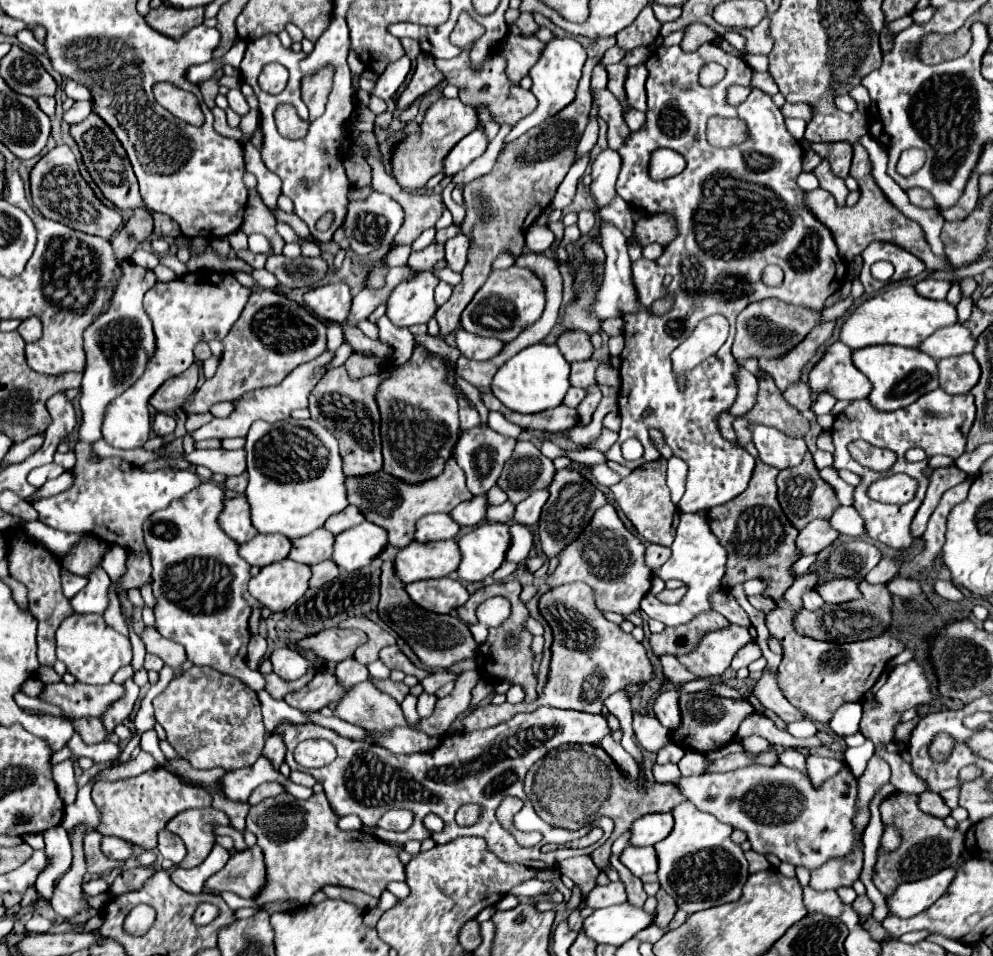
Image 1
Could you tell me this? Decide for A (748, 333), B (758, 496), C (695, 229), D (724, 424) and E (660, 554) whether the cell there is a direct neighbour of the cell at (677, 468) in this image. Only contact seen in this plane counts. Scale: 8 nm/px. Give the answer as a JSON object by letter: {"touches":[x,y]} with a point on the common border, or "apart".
{"A":"apart","B":"apart","C":{"touches":[685,476]},"D":"apart","E":"apart"}

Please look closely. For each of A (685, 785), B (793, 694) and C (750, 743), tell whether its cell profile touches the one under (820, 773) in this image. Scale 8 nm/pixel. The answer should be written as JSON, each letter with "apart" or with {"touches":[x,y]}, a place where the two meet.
{"A":{"touches":[825,780]},"B":"apart","C":"apart"}

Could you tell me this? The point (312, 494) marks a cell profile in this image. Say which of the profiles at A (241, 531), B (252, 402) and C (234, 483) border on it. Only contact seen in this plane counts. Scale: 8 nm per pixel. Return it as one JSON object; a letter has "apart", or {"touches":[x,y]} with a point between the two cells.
{"A":{"touches":[249,514]},"B":{"touches":[265,421]},"C":{"touches":[247,482]}}

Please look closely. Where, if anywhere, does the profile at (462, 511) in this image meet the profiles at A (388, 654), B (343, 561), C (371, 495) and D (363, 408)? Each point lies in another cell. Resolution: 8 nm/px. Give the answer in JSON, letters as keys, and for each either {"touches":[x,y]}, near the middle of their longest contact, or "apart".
{"A":"apart","B":"apart","C":{"touches":[461,502]},"D":"apart"}

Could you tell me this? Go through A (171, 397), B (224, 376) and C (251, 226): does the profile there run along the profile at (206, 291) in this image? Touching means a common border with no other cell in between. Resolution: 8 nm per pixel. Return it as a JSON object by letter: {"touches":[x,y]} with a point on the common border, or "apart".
{"A":{"touches":[165,381]},"B":{"touches":[239,316]},"C":"apart"}

